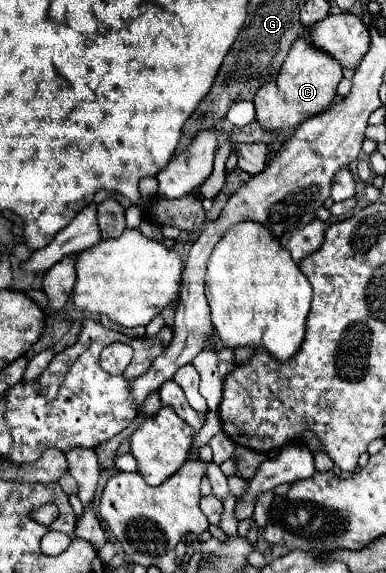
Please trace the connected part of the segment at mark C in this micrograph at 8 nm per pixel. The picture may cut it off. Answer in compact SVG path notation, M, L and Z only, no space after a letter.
M307 27L305 33L291 45L289 55L277 79L263 85L263 89L255 93L253 103L257 111L257 121L265 131L297 127L299 123L325 111L333 103L337 85L343 79L343 67L335 57L327 55L323 49L317 49L309 41L309 37L311 37L311 29Z

